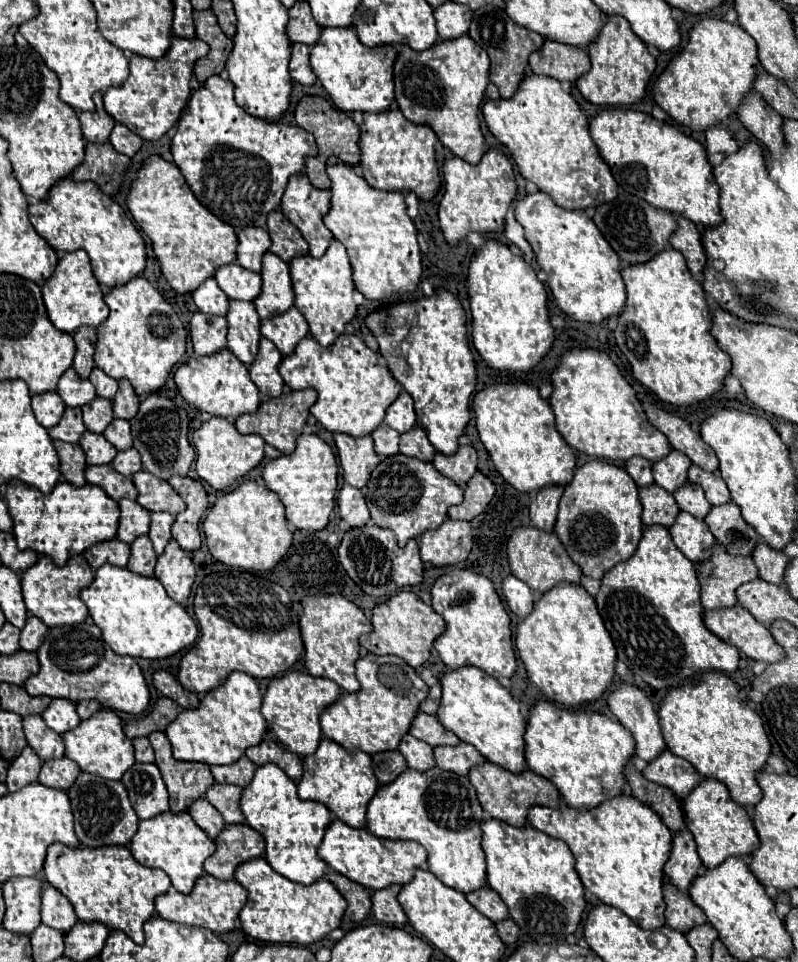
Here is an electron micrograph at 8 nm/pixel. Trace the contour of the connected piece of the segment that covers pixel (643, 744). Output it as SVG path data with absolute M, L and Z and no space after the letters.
M620 683L608 691L606 703L616 719L632 733L636 741L636 757L650 761L666 749L658 715L642 689L632 683Z

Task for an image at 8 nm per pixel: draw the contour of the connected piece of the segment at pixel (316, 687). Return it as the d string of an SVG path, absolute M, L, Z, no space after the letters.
M288 671L280 677L270 679L262 699L262 715L268 721L268 731L276 737L276 741L284 745L288 751L304 757L314 753L322 739L318 723L320 713L338 697L340 697L340 687L334 681L326 677L314 677L310 673Z

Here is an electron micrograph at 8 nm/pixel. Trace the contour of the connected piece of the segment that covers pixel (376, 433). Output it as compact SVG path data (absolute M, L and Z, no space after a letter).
M382 423L378 429L372 431L372 439L374 439L374 451L378 455L394 455L394 453L398 453L400 433L394 431L392 427L388 427L386 423Z

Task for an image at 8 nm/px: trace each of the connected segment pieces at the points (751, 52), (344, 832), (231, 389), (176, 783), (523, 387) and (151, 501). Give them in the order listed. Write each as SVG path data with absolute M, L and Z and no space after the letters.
M702 17L700 21L692 23L688 29L688 43L682 47L666 65L666 69L658 75L658 79L652 83L652 95L654 101L678 123L688 125L692 129L708 129L716 125L720 119L730 117L736 107L740 105L742 97L752 89L756 71L758 71L758 55L756 55L756 43L754 39L740 27L732 25L724 19L714 17Z
M334 819L324 833L324 841L318 847L318 857L328 863L334 871L346 875L348 879L360 883L366 889L378 891L392 883L406 885L414 869L426 867L426 851L420 847L420 843L414 841L392 841L392 839L378 839L370 835L366 829L354 829L346 823Z
M230 349L218 351L214 355L188 359L176 369L174 381L178 385L180 395L190 405L210 415L236 419L242 413L254 413L260 405L260 393L258 393L258 387L248 377L248 367L238 357L234 357Z
M162 731L152 733L150 737L152 749L156 753L156 767L160 769L164 783L170 793L170 809L186 811L190 803L206 793L206 787L214 783L210 767L206 763L194 761L176 761L172 757L170 741Z
M494 383L484 387L474 395L472 409L476 415L476 429L480 435L480 441L484 443L486 451L492 457L492 463L496 471L504 477L506 483L516 487L518 491L538 491L546 485L566 485L570 483L570 477L574 473L574 451L568 447L568 443L558 435L554 427L554 413L546 399L540 397L536 387L530 387L526 383Z
M138 471L136 475L132 475L132 481L138 489L136 501L148 511L170 511L172 515L176 515L186 507L168 481L158 479L148 471Z

